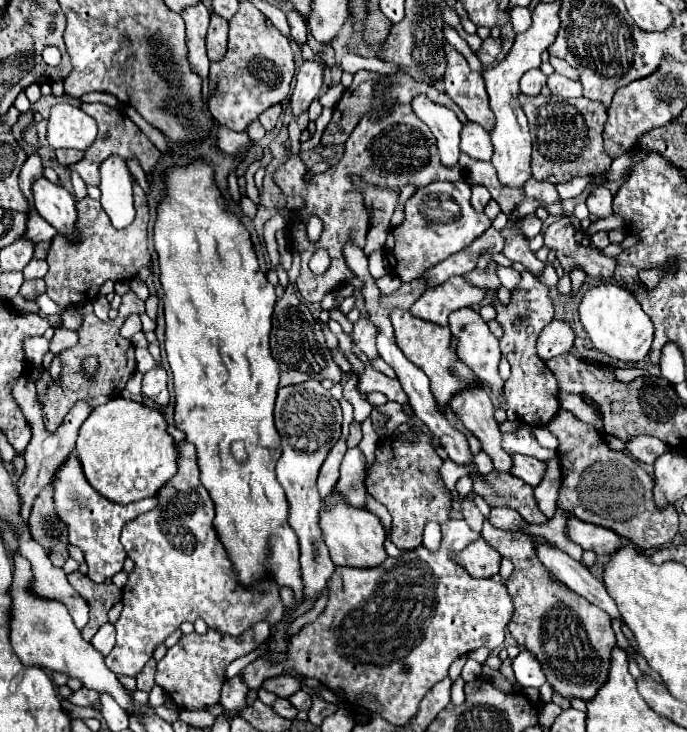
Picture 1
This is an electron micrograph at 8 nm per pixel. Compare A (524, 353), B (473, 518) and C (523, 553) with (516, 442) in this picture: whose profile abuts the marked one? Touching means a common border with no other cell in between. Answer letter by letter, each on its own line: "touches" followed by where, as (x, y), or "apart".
A: touches (527, 424)
B: apart
C: apart

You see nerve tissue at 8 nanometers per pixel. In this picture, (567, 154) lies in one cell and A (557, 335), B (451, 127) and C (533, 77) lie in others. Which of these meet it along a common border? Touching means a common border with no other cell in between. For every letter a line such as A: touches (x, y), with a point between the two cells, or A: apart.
A: apart
B: apart
C: touches (530, 95)

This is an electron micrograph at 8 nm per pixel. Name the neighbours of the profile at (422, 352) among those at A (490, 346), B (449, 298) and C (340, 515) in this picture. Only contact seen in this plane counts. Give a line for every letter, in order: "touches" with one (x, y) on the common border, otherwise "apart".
A: touches (466, 365)
B: touches (426, 320)
C: apart

